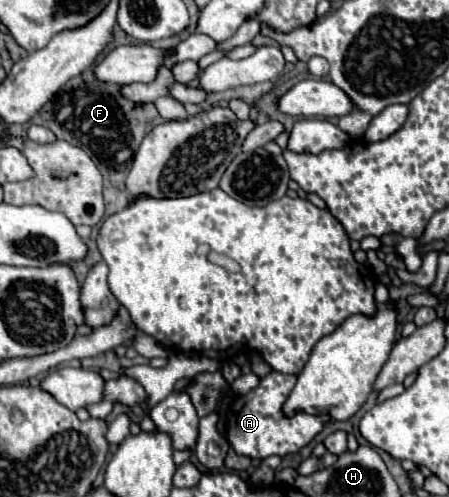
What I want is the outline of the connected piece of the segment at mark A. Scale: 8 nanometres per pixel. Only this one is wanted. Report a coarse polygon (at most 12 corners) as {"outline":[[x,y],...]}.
{"outline":[[269,372],[239,396],[227,436],[241,456],[299,452],[327,416],[285,418],[297,382]]}

